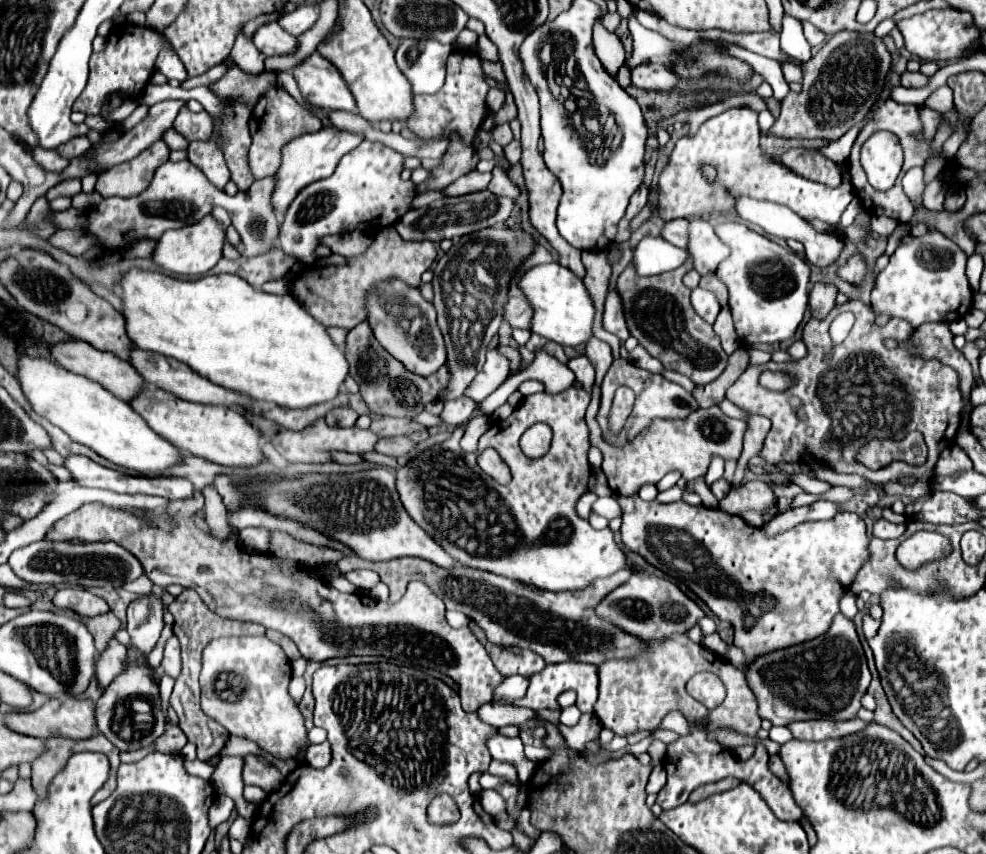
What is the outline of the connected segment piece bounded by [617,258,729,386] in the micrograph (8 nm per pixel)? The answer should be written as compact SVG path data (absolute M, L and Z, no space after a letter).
M691 258L681 268L657 276L639 276L635 266L629 264L617 278L617 290L623 298L631 336L635 336L651 356L661 360L667 370L679 372L701 386L715 380L725 370L729 356L723 352L713 326L705 324L705 320L701 320L689 304L691 290L681 282L689 270Z

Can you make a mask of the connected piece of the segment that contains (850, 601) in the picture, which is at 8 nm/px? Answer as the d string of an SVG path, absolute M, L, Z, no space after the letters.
M845 590L845 592L841 594L841 598L839 598L839 608L841 608L841 612L843 612L847 618L853 618L853 616L857 614L855 596L853 596L849 590Z

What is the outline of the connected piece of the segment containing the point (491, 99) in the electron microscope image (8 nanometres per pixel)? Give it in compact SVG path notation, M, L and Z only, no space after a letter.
M491 88L487 92L487 106L497 112L501 106L503 106L503 100L505 100L505 92L501 88Z

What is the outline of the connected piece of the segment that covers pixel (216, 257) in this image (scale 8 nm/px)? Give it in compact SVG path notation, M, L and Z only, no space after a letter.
M209 214L203 220L199 220L197 224L179 228L177 232L165 232L165 236L161 236L161 240L157 242L153 260L173 272L173 274L185 274L185 276L197 276L197 274L205 274L207 270L211 270L219 260L221 260L221 250L225 244L225 230L221 228L221 224Z

